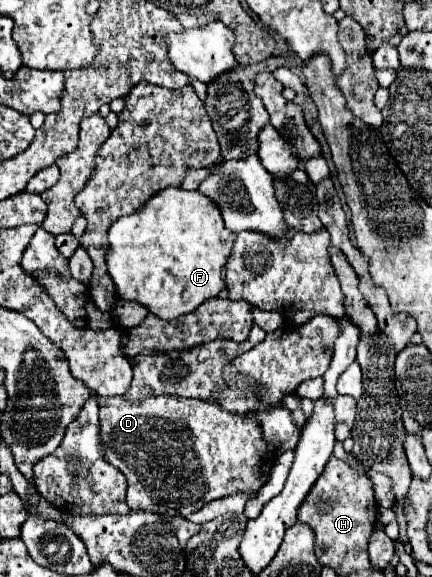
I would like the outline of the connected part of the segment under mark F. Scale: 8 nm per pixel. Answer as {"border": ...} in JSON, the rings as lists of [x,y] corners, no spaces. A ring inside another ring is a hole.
{"border":[[[172,186],[148,198],[138,212],[118,218],[108,230],[108,240],[108,272],[120,298],[140,302],[158,318],[174,320],[224,290],[222,268],[236,234],[224,228],[214,200],[196,190]]]}

